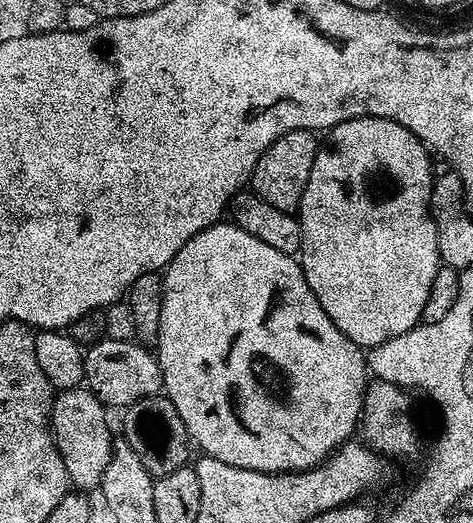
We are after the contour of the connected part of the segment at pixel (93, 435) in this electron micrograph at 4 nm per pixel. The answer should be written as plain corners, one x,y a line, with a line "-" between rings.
83,386
58,391
51,403
51,434
55,438
55,447
67,469
70,485
83,492
94,491
100,485
111,460
113,443
106,413
108,411
99,397

